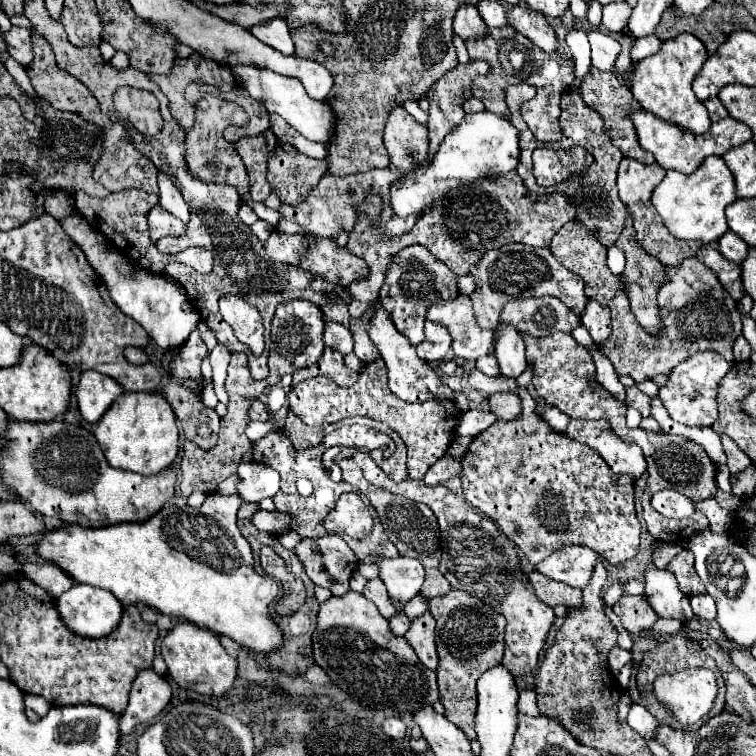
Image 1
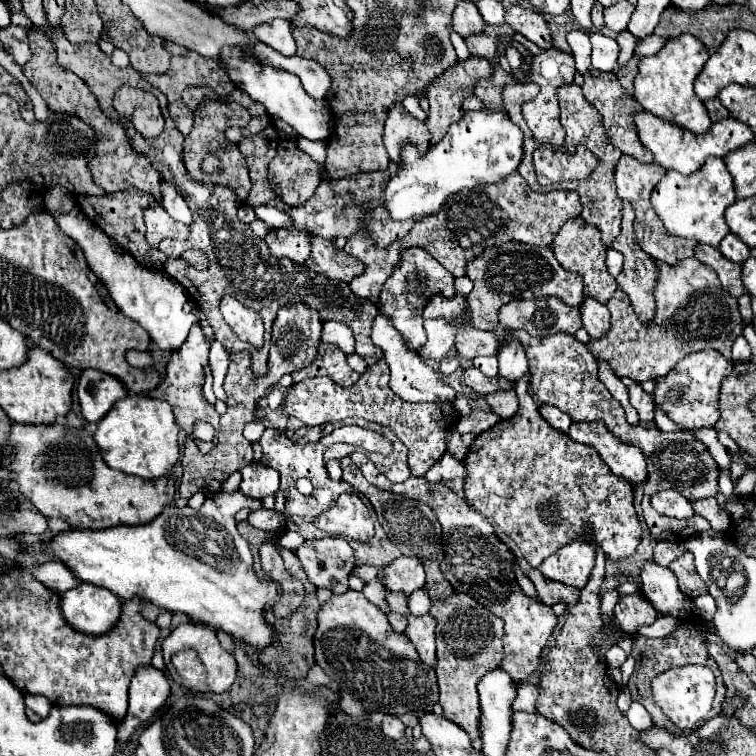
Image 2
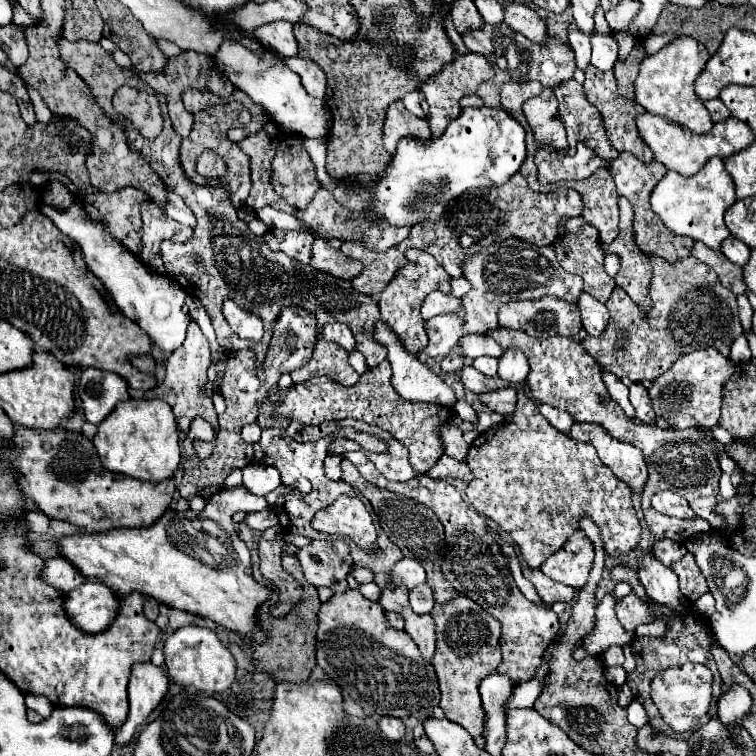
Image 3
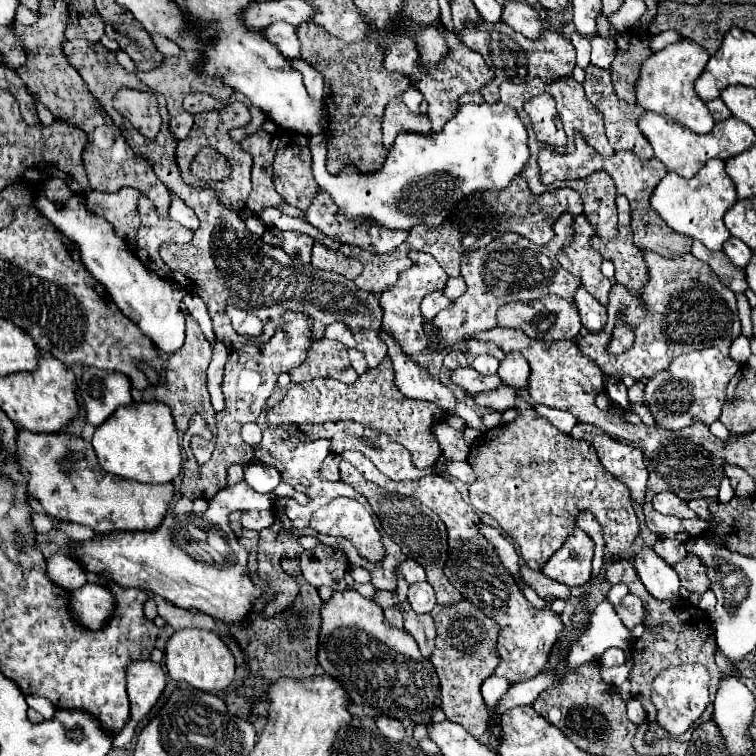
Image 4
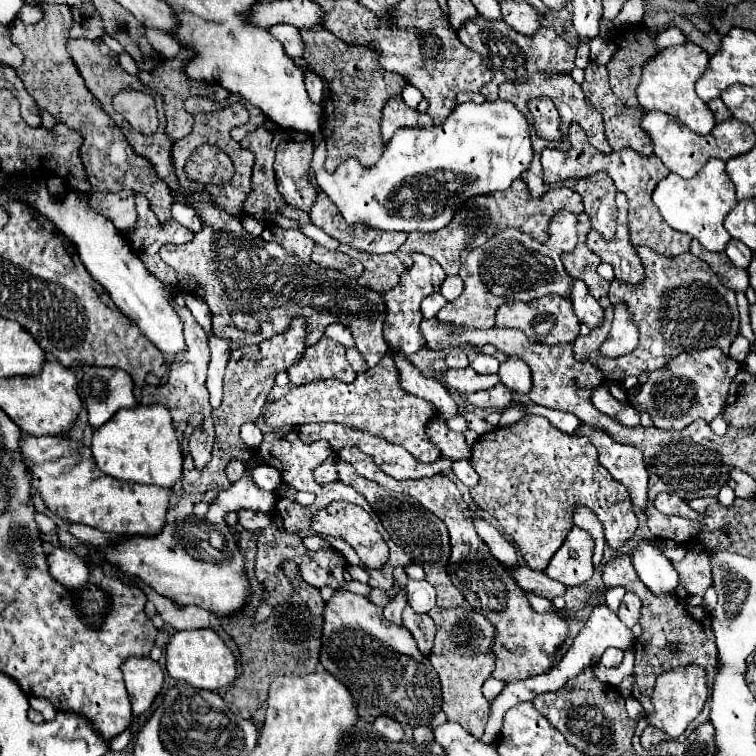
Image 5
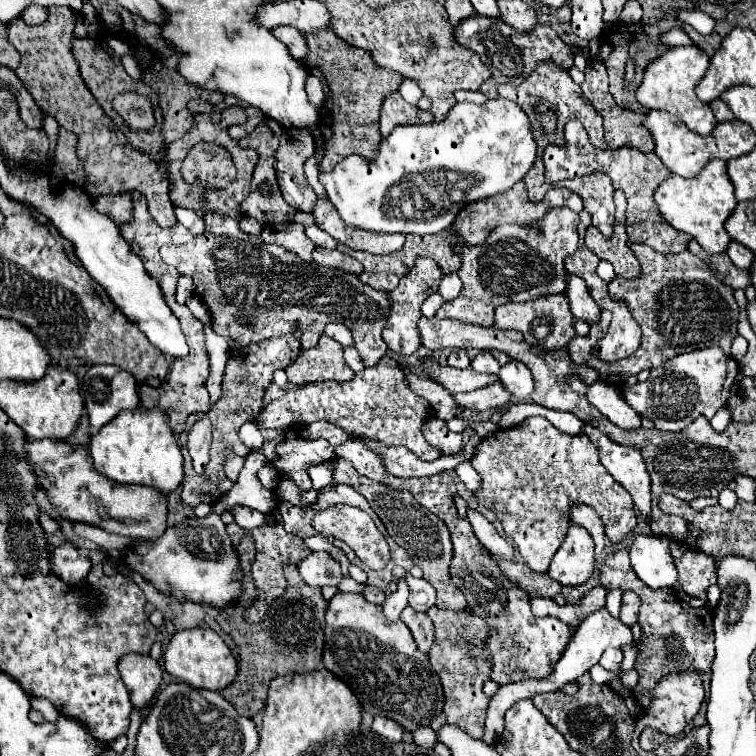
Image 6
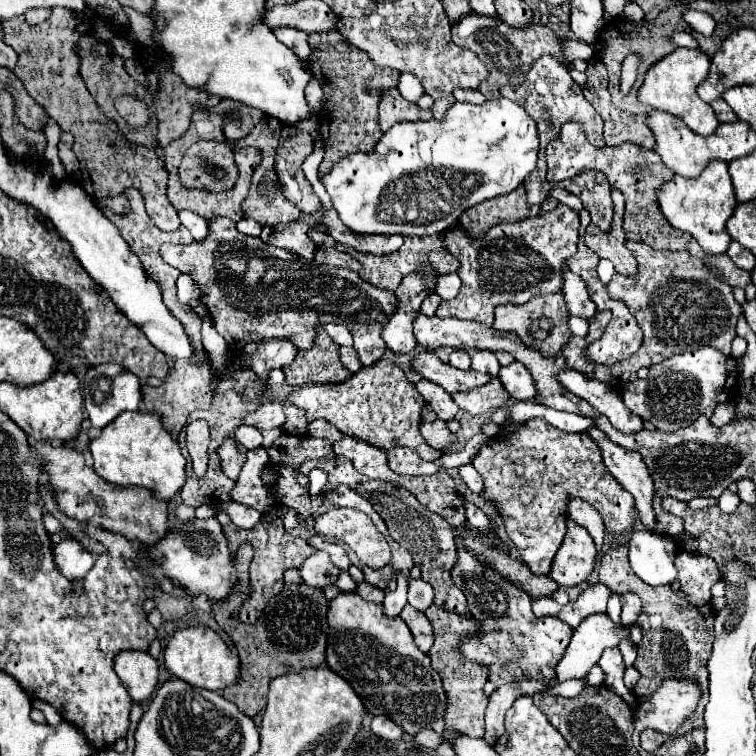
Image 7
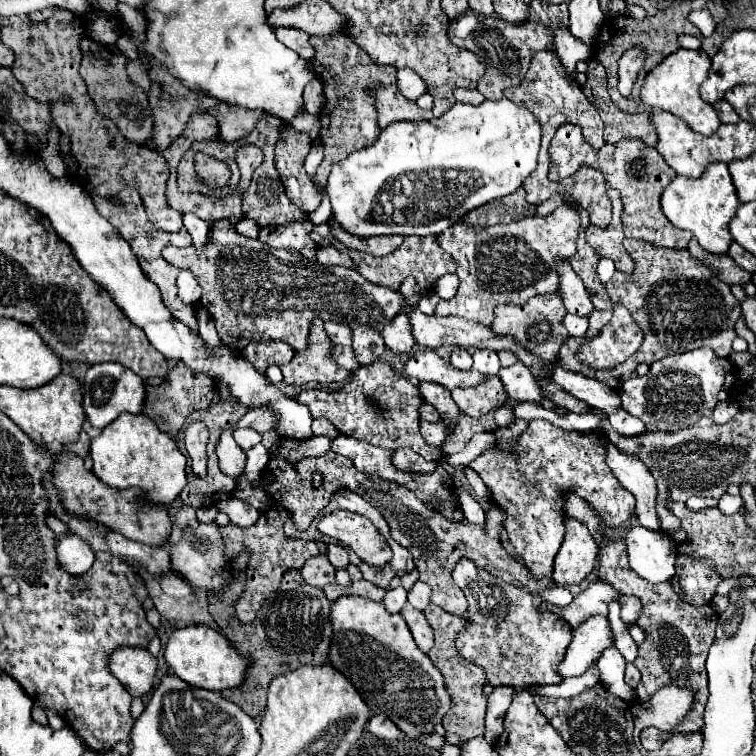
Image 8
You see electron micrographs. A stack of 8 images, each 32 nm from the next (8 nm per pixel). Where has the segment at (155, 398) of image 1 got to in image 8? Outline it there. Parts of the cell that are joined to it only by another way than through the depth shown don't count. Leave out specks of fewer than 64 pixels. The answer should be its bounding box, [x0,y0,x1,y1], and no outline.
[90,414,186,504]

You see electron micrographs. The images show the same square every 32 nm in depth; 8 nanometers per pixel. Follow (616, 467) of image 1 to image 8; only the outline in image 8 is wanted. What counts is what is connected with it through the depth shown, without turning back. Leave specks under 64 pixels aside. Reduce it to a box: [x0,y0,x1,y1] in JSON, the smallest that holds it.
[604,440,660,530]

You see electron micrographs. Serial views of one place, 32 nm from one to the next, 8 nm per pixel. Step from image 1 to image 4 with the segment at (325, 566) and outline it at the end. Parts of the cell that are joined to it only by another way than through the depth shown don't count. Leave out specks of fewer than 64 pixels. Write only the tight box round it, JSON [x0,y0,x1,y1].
[298,542,350,592]

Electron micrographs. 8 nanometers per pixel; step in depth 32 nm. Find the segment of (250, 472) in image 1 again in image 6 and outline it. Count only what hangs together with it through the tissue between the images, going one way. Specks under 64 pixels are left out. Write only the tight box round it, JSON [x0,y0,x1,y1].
[258,464,280,490]

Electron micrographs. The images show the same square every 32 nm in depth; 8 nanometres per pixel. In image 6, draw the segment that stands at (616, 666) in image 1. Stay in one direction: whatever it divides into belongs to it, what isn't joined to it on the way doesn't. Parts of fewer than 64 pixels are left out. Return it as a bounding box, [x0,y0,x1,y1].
[600,648,622,672]

